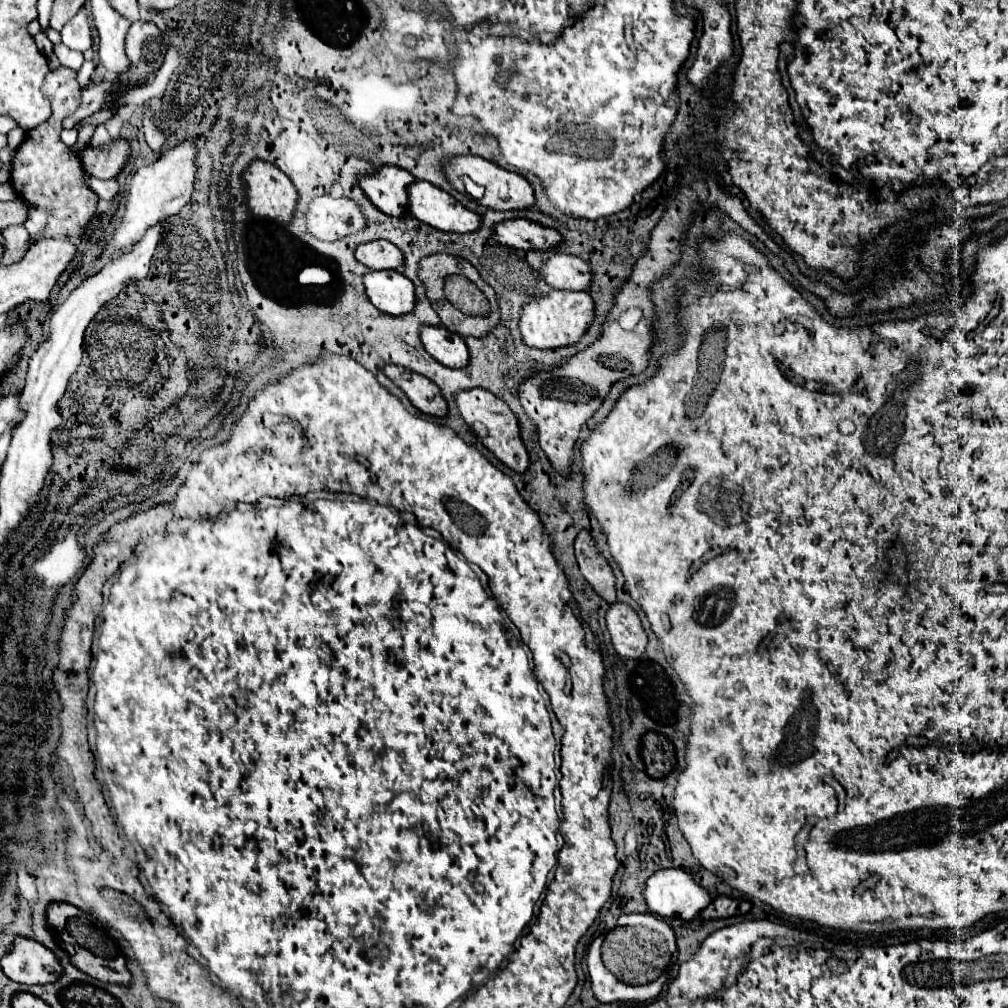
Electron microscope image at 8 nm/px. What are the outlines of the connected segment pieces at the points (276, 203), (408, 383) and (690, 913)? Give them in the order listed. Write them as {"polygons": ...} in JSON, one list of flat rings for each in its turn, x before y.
{"polygons":[[[250,160,242,172,250,210,262,218,288,222,296,206,296,188,274,164]],[[396,364,384,366,384,374,408,396,408,400,420,412,430,414,430,416,446,414,446,402,438,390,438,386,434,386,434,382,430,382,426,376,414,374,412,370,408,370,404,366,396,366]],[[674,868,654,872,646,880,642,894,648,912,660,918,680,916,682,920,692,920,712,902,710,894,690,874]]]}

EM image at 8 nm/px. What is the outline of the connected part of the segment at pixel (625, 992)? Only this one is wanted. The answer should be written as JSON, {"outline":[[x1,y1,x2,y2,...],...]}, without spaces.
{"outline":[[591,943,588,949,587,960,588,972,590,972,590,982,592,982,592,992,598,1002,610,1004,610,1002,646,1002,654,1000,666,980,656,980,650,982,650,986,626,986,624,982,618,982,614,974,610,974,602,966,601,945]]}

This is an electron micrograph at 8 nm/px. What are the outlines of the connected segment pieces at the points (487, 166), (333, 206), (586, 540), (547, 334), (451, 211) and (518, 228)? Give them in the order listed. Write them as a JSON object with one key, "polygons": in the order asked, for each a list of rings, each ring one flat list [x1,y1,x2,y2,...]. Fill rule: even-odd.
{"polygons":[[[472,154,450,156,450,158,446,158,446,162,442,162,442,174,450,182,450,186,456,188,456,190,460,190,460,192,462,192,462,184,460,184,458,178,462,174,466,174,468,178,472,178,476,184,484,186,486,194,482,196,480,206,486,206,486,208,492,208,492,210,518,210,518,208,530,208,530,206,534,206,532,188,530,188,530,184,520,174,508,172,508,170,500,168,498,164,494,164,490,160,484,160,480,156,472,156]],[[318,196,308,204,304,216,308,224,306,232,318,240,338,240,366,226,358,204,348,198]],[[586,530,578,534,574,548,576,548,576,560,578,560,578,568,582,576,590,582,590,586,602,600,606,600,608,604,614,604,616,588,614,588,612,570,608,562,602,556,598,556,594,540]],[[550,290,544,296,530,298,520,308,518,328,522,334,522,342,532,348,560,348,576,344,578,338,586,332,586,328,594,320,594,302,588,292,564,292]],[[416,180,408,186,408,212,412,218,442,232,472,232,480,226,480,216,456,202,448,192,430,182]],[[516,218,494,226,494,240,520,250,548,250,560,242,560,234,536,222]]]}

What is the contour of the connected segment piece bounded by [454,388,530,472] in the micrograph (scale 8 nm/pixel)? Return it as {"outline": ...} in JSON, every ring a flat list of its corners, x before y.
{"outline":[[472,388,472,390,460,390,456,396,454,396,456,404,458,404,458,410,460,410,460,416,464,418,464,422,468,426,474,426,474,424,482,424,486,428,486,436,480,436,478,440,500,460,504,462,510,470,514,472,524,472,528,468,528,452,522,444,522,438,520,438,520,428,518,428,518,420,516,416,510,412,510,408,500,400,496,398,492,392,484,390,484,388]]}

